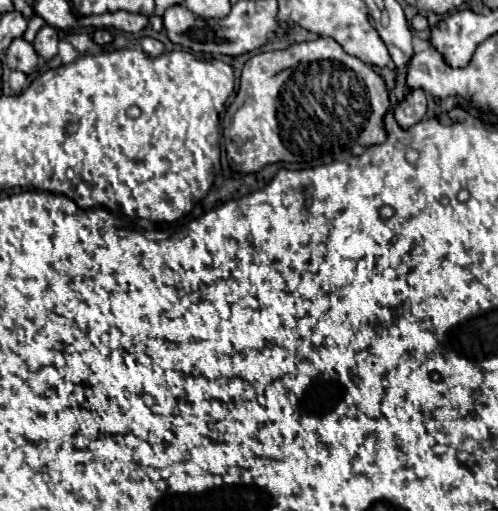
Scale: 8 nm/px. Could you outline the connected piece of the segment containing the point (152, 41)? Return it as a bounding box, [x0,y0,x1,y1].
[142,38,164,58]

